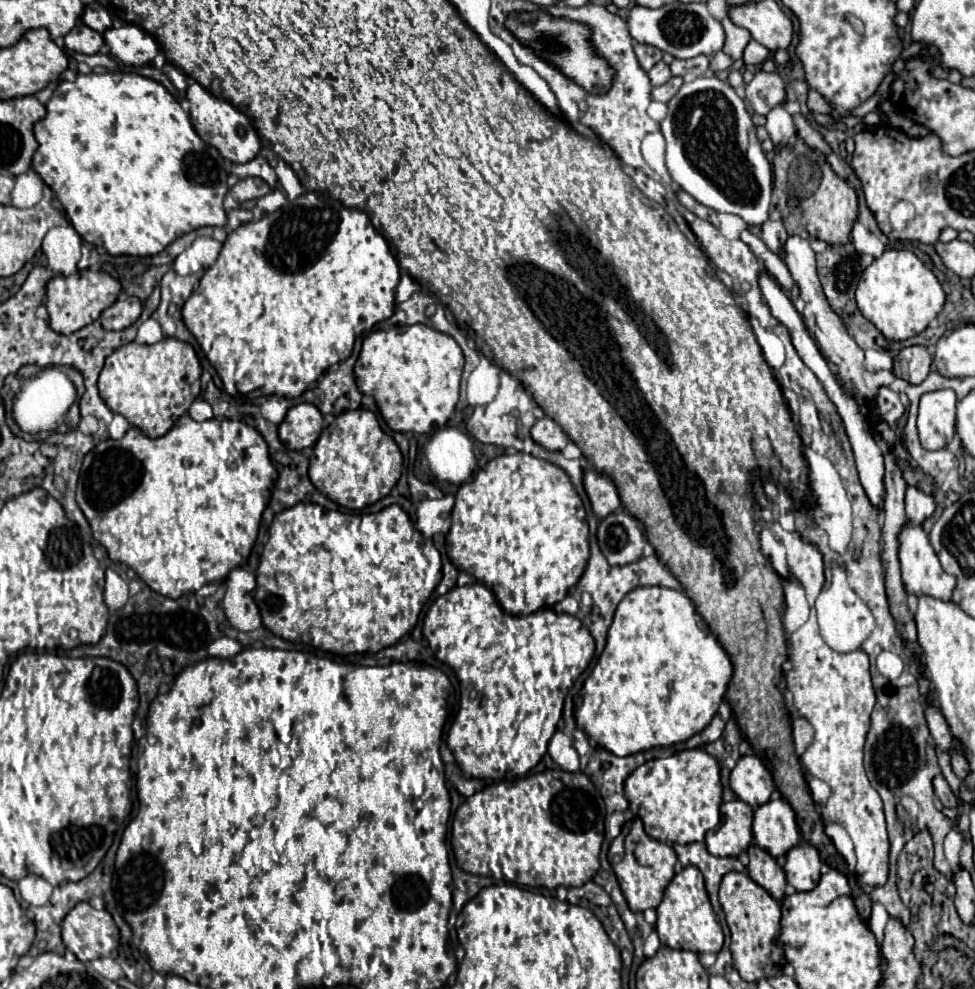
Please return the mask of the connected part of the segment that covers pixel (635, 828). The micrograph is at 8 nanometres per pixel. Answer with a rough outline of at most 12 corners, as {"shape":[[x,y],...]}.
{"shape":[[623,825],[607,859],[631,911],[657,907],[675,877],[673,847]]}

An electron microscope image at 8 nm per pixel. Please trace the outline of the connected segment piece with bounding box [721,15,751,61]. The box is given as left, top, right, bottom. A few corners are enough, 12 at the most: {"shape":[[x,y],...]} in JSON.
{"shape":[[729,15],[725,29],[723,51],[735,61],[743,59],[751,33],[735,25]]}

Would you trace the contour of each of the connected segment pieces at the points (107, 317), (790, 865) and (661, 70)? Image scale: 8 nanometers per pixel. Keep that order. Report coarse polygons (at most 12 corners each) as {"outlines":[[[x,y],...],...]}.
{"outlines":[[[121,295],[99,317],[101,325],[121,331],[141,315],[141,301]],[[801,843],[785,855],[789,885],[811,891],[823,861],[813,845]],[[659,61],[647,75],[653,85],[673,77],[669,65]]]}

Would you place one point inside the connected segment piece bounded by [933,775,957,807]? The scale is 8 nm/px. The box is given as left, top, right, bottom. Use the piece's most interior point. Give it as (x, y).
(942, 790)

